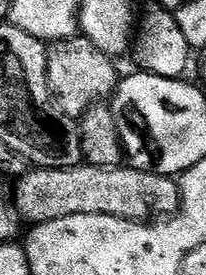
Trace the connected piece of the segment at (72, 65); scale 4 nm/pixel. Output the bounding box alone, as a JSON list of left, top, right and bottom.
[47,36,121,119]

